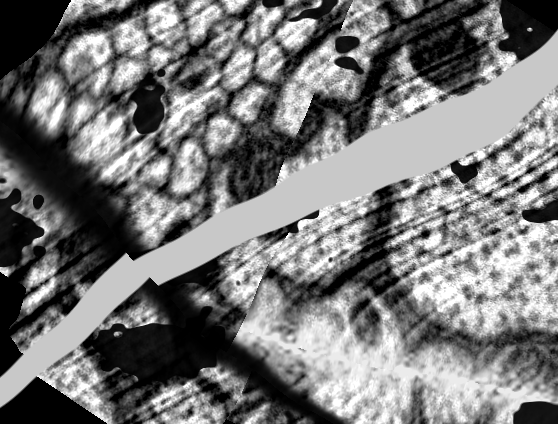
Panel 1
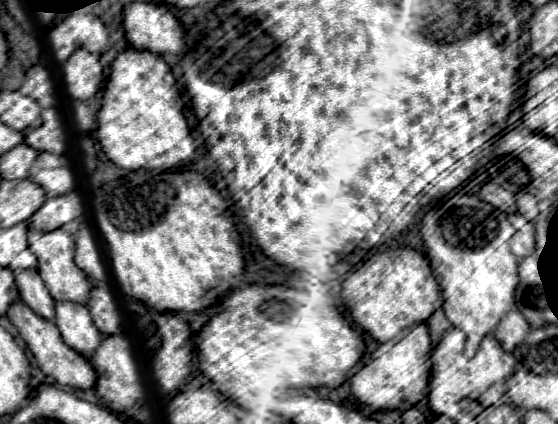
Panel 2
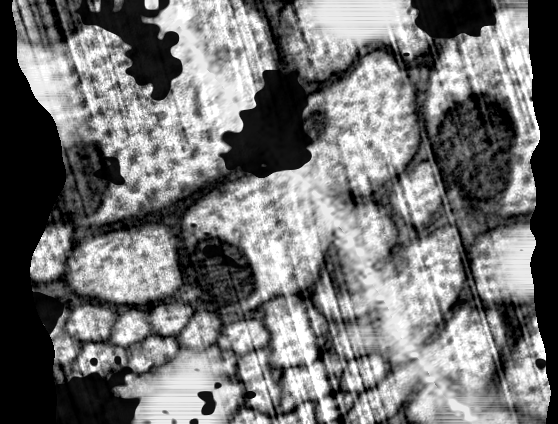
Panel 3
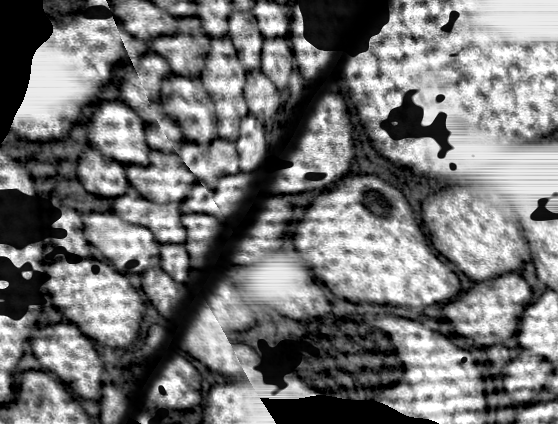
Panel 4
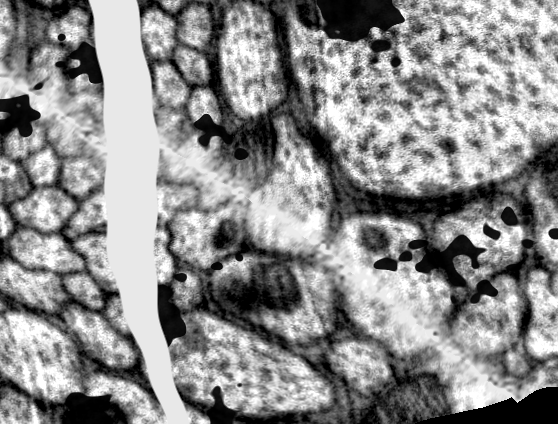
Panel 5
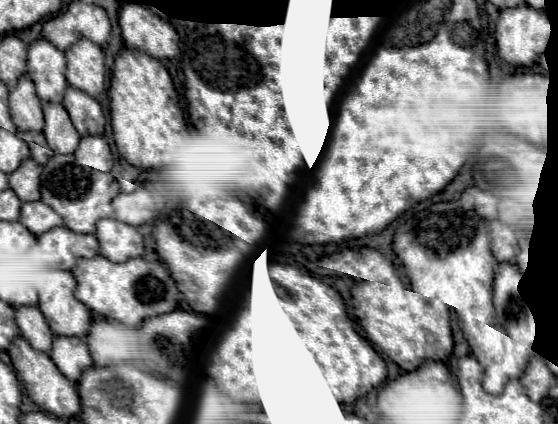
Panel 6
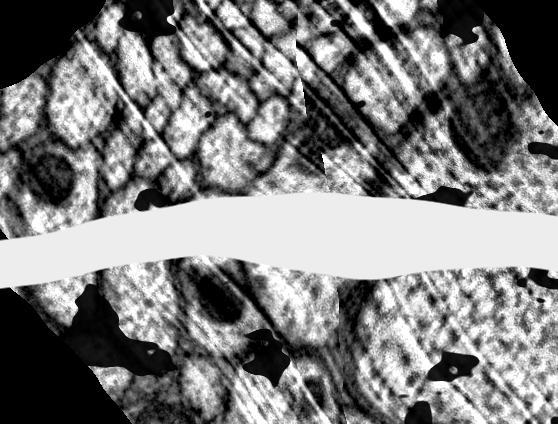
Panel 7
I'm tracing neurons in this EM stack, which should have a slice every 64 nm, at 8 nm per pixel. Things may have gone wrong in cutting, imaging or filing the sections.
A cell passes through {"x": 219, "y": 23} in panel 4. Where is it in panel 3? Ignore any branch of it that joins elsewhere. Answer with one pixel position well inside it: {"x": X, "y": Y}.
{"x": 132, "y": 387}

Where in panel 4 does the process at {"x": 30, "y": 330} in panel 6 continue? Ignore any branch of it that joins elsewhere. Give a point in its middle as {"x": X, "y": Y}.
{"x": 176, "y": 263}

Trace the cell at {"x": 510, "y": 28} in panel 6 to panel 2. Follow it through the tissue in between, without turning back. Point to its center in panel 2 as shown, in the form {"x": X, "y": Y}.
{"x": 554, "y": 24}

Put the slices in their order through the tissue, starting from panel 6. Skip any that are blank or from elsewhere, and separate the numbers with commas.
6, 5, 1, 7, 2, 3, 4

